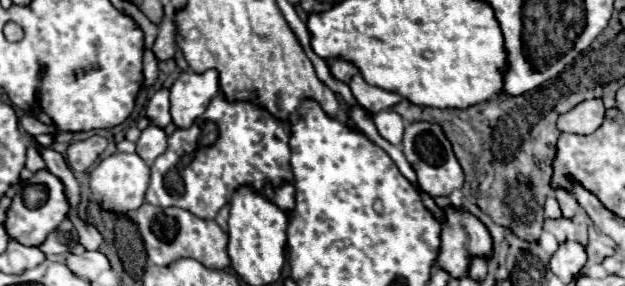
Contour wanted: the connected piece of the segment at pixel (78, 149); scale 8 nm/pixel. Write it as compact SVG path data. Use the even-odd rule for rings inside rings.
M92 136L88 140L82 142L72 142L68 148L68 164L74 172L84 172L90 170L92 164L98 160L98 156L102 154L102 138L100 136Z

